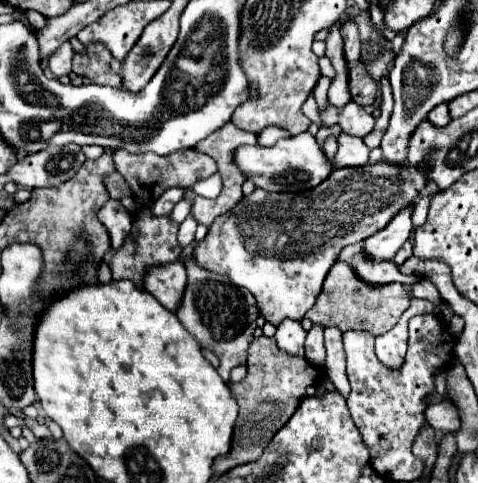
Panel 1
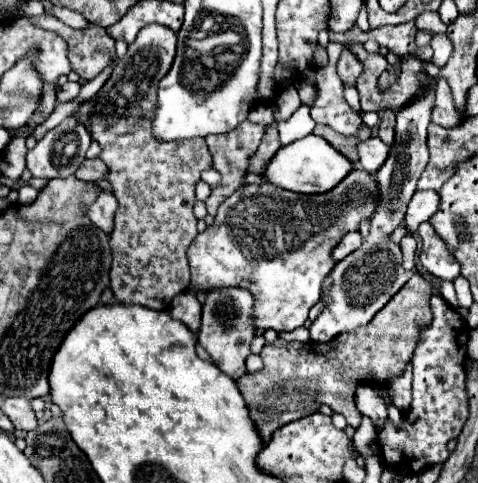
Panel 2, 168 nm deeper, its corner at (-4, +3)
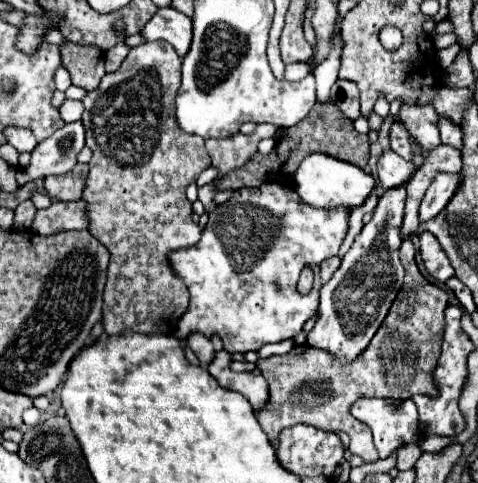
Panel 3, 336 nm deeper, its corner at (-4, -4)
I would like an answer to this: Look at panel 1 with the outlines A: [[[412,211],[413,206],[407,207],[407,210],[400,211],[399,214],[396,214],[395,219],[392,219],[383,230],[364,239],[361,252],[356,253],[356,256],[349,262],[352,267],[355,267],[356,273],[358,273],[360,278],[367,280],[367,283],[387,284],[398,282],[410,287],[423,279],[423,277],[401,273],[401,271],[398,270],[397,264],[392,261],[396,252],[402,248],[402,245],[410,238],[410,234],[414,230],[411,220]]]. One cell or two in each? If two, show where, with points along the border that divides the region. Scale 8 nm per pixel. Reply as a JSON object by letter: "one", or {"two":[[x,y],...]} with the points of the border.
{"A":{"two":[[361,253],[373,261],[391,261]]}}

